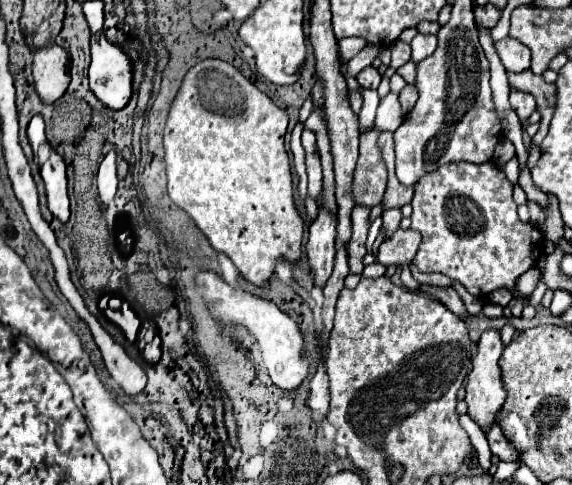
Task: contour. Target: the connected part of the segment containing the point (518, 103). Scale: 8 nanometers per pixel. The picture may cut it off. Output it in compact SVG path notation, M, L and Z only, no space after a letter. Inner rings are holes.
M519 90L511 92L511 106L517 112L517 116L519 116L521 122L525 122L535 112L535 100L533 100L533 96L525 94L525 92L519 92Z

